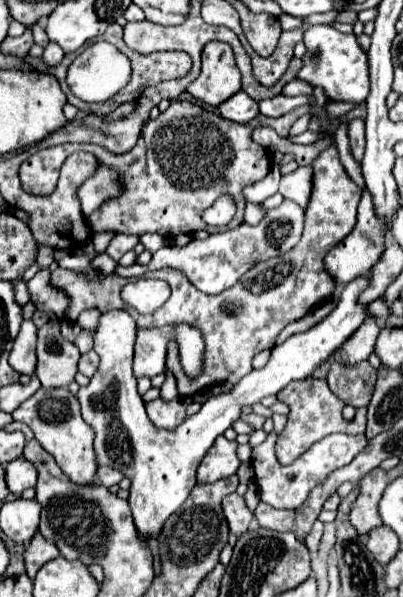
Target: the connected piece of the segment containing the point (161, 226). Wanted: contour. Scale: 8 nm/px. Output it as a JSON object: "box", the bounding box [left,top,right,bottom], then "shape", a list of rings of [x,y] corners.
{"box":[20,101,308,239],"shape":[[[172,101],[168,111],[160,113],[156,119],[148,119],[148,123],[144,125],[142,139],[146,143],[146,158],[129,158],[129,154],[126,153],[113,154],[101,146],[90,143],[66,143],[30,155],[20,167],[20,181],[26,193],[50,195],[56,188],[60,163],[64,163],[74,152],[90,152],[102,164],[120,173],[124,183],[122,195],[104,201],[88,217],[88,225],[94,232],[111,231],[126,235],[160,233],[168,239],[176,237],[178,233],[194,233],[198,229],[214,233],[222,231],[224,227],[208,227],[200,219],[200,213],[208,209],[218,197],[230,195],[236,203],[236,215],[230,221],[230,225],[238,227],[242,223],[242,213],[246,205],[242,197],[242,187],[264,179],[270,171],[268,153],[252,141],[254,127],[278,125],[278,135],[286,137],[292,123],[306,113],[308,107],[304,105],[276,119],[258,115],[252,123],[238,125],[234,121],[226,121],[214,111],[206,111],[196,103]]]}

